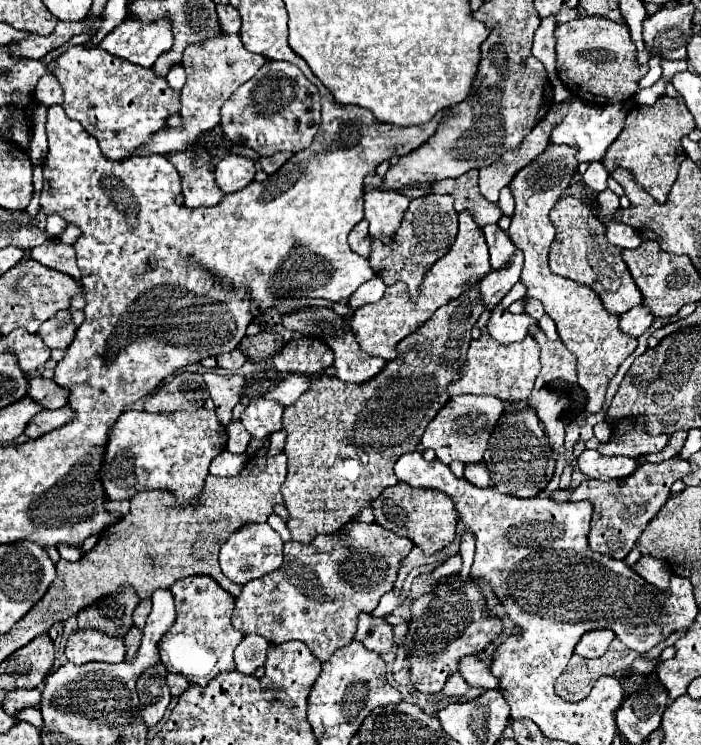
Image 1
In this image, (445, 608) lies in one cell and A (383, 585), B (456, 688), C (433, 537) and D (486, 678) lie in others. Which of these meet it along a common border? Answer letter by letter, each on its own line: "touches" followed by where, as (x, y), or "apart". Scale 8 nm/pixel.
A: apart
B: touches (445, 682)
C: apart
D: touches (462, 657)

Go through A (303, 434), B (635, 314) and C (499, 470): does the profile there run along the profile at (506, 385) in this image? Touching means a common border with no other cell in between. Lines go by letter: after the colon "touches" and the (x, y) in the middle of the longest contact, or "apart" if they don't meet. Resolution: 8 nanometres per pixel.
A: touches (458, 371)
B: apart
C: touches (514, 401)

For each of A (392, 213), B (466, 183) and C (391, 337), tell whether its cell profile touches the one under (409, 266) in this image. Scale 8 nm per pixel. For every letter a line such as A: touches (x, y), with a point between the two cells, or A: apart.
A: touches (396, 231)
B: touches (449, 195)
C: touches (429, 268)

